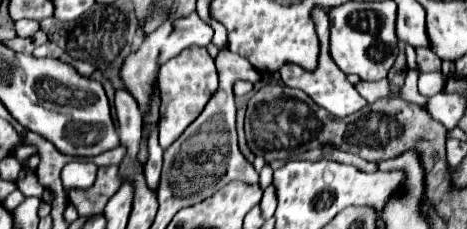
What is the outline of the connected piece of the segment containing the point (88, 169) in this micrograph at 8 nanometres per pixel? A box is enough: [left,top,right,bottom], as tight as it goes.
[61,162,97,192]

